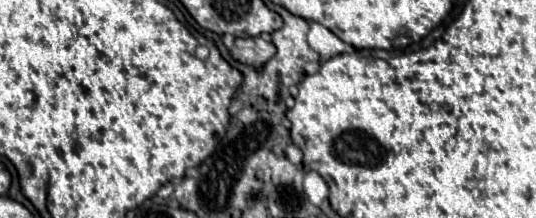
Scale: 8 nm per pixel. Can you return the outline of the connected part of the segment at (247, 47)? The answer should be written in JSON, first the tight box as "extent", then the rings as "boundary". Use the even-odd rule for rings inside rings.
{"extent":[229,36,276,66],"boundary":[[[261,36],[253,38],[237,38],[233,48],[229,50],[237,62],[249,66],[263,66],[276,53],[276,48],[271,41],[264,40]]]}

